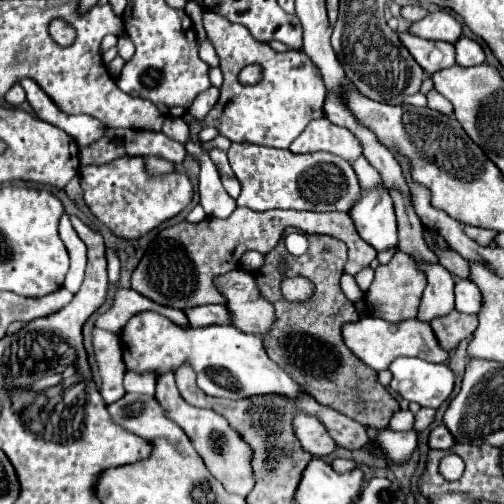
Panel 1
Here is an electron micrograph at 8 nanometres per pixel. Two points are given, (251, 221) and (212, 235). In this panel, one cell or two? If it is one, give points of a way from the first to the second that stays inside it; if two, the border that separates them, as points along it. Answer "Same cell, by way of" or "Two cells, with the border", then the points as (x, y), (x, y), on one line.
Same cell, by way of (233, 227)

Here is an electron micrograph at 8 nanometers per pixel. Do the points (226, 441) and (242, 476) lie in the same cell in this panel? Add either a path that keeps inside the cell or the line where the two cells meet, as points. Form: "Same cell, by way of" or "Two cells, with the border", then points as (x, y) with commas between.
Same cell, by way of (234, 459)

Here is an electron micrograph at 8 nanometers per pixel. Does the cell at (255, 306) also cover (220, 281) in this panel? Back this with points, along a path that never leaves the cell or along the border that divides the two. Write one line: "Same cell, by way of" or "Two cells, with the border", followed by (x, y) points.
Same cell, by way of (244, 307)

